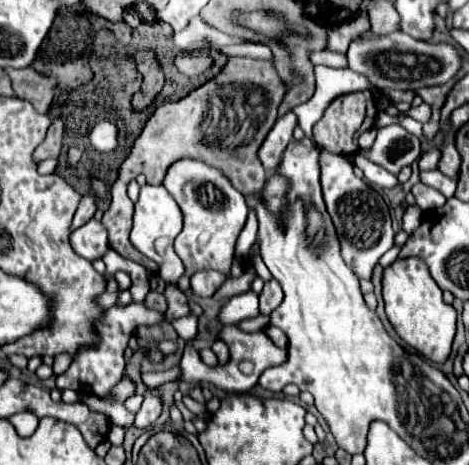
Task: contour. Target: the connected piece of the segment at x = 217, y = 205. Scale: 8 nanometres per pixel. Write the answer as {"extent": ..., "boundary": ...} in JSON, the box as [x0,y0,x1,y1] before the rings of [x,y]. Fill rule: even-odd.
{"extent":[163,160,249,292],"boundary":[[[181,160],[173,164],[163,180],[163,186],[175,198],[185,218],[185,226],[173,242],[175,252],[179,254],[187,270],[185,276],[177,282],[177,286],[185,292],[189,288],[189,276],[203,268],[213,268],[223,274],[229,274],[235,252],[235,240],[243,230],[249,212],[245,196],[235,190],[229,180],[225,180],[221,172],[217,172],[217,168],[201,164],[199,160]]]}

